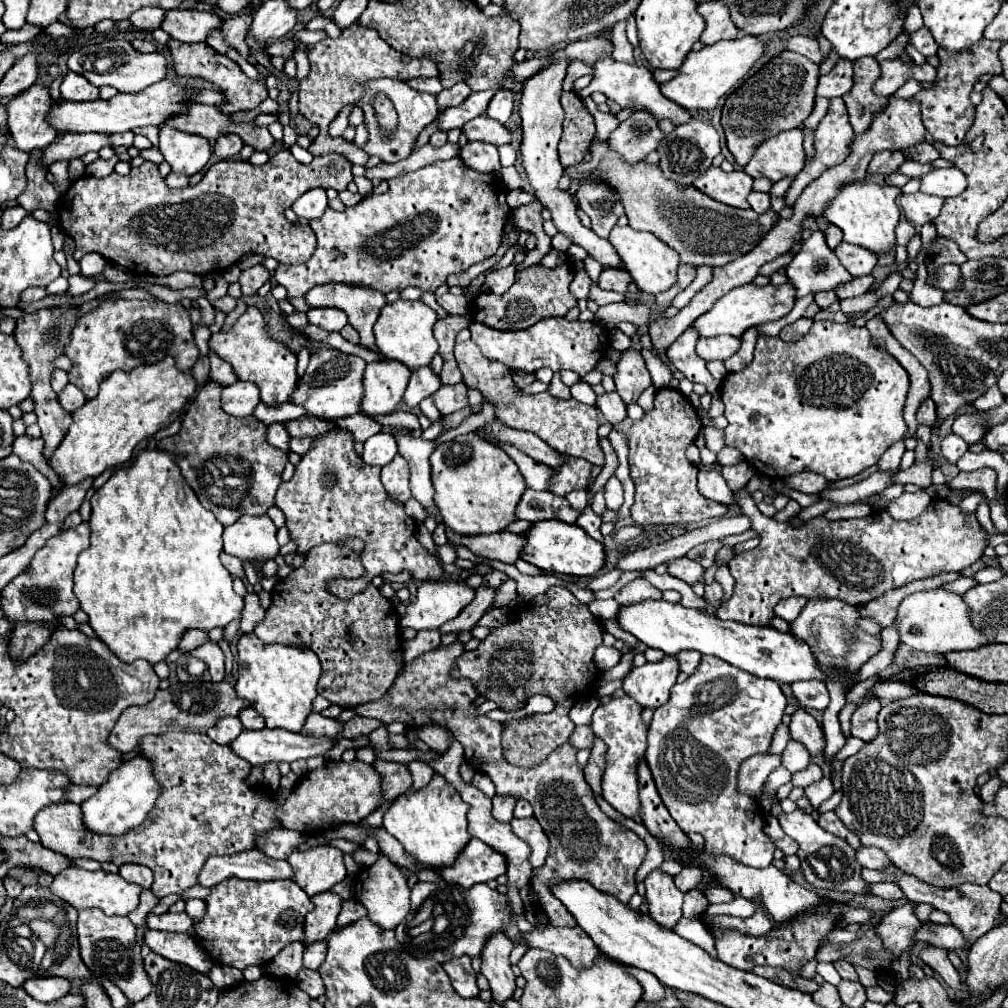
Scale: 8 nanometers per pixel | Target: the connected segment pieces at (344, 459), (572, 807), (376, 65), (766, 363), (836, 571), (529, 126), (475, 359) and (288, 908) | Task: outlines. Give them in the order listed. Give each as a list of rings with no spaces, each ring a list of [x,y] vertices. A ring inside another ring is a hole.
[[[338,430],[338,434],[326,434],[318,436],[318,446],[312,446],[296,466],[294,476],[288,482],[282,482],[276,492],[276,506],[286,514],[286,528],[290,530],[290,536],[298,542],[298,552],[308,552],[312,546],[334,542],[334,544],[346,544],[354,538],[360,538],[364,542],[364,550],[360,552],[362,566],[366,568],[366,574],[358,580],[334,580],[328,590],[334,596],[350,598],[364,590],[364,586],[382,572],[398,574],[398,572],[410,572],[414,580],[418,582],[430,582],[430,580],[442,580],[442,560],[428,552],[414,536],[414,520],[406,516],[404,504],[398,504],[390,498],[386,498],[384,486],[380,479],[381,468],[366,464],[354,450],[354,438],[348,430]]]
[[[454,642],[448,648],[436,648],[418,656],[410,666],[406,664],[400,670],[394,686],[384,698],[356,706],[356,714],[382,720],[384,724],[404,722],[406,726],[446,726],[464,746],[466,762],[476,772],[480,770],[492,778],[496,794],[510,794],[516,800],[528,800],[532,804],[534,818],[540,822],[550,840],[550,854],[544,866],[532,870],[530,886],[536,894],[536,906],[542,914],[546,914],[550,926],[576,926],[574,916],[570,916],[566,906],[552,894],[552,888],[562,882],[590,882],[596,890],[602,890],[626,904],[636,894],[634,874],[646,856],[644,840],[640,840],[632,830],[610,820],[598,808],[592,790],[576,764],[576,750],[570,748],[570,744],[556,748],[544,762],[532,768],[514,766],[504,758],[500,746],[502,724],[492,722],[486,716],[472,718],[472,712],[476,710],[472,700],[478,698],[474,684],[450,678],[452,662],[462,652],[464,646]]]
[[[358,24],[350,26],[350,30],[344,30],[340,38],[332,40],[326,38],[314,46],[308,46],[310,54],[310,74],[300,82],[300,114],[320,126],[320,134],[308,148],[314,156],[326,154],[326,152],[342,152],[342,156],[350,158],[352,164],[366,166],[368,154],[358,148],[354,142],[344,140],[342,136],[332,138],[328,134],[330,122],[336,118],[340,108],[350,102],[358,102],[364,94],[364,84],[370,80],[380,80],[380,78],[394,78],[394,80],[412,80],[420,76],[440,76],[438,64],[434,58],[410,58],[392,46],[388,46],[378,32],[370,28],[362,28]]]
[[[814,322],[810,332],[806,336],[802,336],[798,342],[784,342],[778,336],[760,336],[756,350],[754,350],[754,360],[740,372],[732,372],[722,380],[722,402],[726,406],[724,416],[728,418],[728,428],[726,428],[726,446],[732,446],[736,450],[742,452],[742,456],[756,468],[756,472],[760,476],[778,480],[778,478],[788,478],[790,474],[796,472],[816,472],[822,474],[828,482],[834,480],[842,480],[842,478],[850,478],[860,474],[864,468],[874,466],[880,456],[890,448],[892,442],[900,440],[908,426],[902,418],[902,410],[904,410],[904,402],[910,390],[910,378],[908,372],[900,366],[900,362],[896,358],[892,358],[886,350],[876,348],[870,340],[870,334],[866,328],[854,328],[850,324],[836,324],[836,322]]]
[[[742,488],[738,492],[738,506],[742,508],[742,514],[752,520],[752,530],[760,532],[760,544],[754,550],[736,554],[728,568],[734,576],[734,594],[728,602],[724,602],[718,608],[718,618],[722,620],[736,620],[742,624],[758,624],[766,626],[776,616],[774,606],[790,596],[804,596],[804,598],[838,598],[852,606],[862,606],[874,598],[880,598],[884,592],[892,588],[906,586],[914,580],[932,578],[940,572],[952,572],[952,570],[964,570],[966,566],[974,564],[984,548],[986,548],[986,532],[978,524],[974,514],[960,512],[958,506],[950,504],[942,498],[932,498],[930,506],[914,520],[894,520],[886,510],[876,510],[866,518],[854,518],[854,520],[838,520],[830,522],[822,516],[812,518],[802,528],[792,528],[786,522],[776,522],[774,518],[766,518],[760,514],[756,504],[752,502],[752,496],[746,494]]]
[[[556,62],[554,66],[548,66],[546,70],[542,70],[542,74],[536,74],[534,78],[530,78],[530,82],[524,84],[522,102],[520,102],[520,118],[522,118],[520,156],[522,156],[522,166],[526,170],[530,186],[534,188],[534,196],[538,198],[538,202],[542,202],[544,208],[550,210],[552,222],[558,228],[558,232],[568,236],[572,240],[572,244],[582,246],[588,252],[588,256],[598,260],[602,266],[624,268],[614,246],[608,240],[596,236],[594,230],[582,226],[580,218],[576,214],[578,208],[576,208],[572,194],[558,188],[558,180],[564,174],[564,168],[562,168],[560,158],[558,158],[558,142],[562,136],[562,122],[564,122],[564,114],[562,114],[562,106],[560,106],[564,76],[566,76],[566,62]]]
[[[472,340],[456,344],[454,354],[456,354],[458,368],[464,376],[464,384],[478,388],[488,402],[496,404],[496,418],[498,420],[502,420],[510,428],[534,432],[536,436],[546,440],[554,450],[558,450],[562,454],[568,454],[574,458],[584,458],[584,460],[598,464],[598,466],[604,464],[604,454],[600,450],[598,434],[596,434],[596,430],[598,430],[596,406],[582,404],[574,398],[572,400],[558,400],[558,398],[552,398],[548,392],[520,396],[518,394],[520,388],[514,384],[512,372],[506,370],[506,366],[502,366],[500,362],[484,358]]]
[[[234,876],[210,888],[204,902],[206,914],[194,922],[188,934],[206,950],[214,964],[226,964],[238,970],[252,964],[262,966],[288,942],[302,940],[304,916],[314,908],[308,894],[292,880],[254,882],[238,880]]]

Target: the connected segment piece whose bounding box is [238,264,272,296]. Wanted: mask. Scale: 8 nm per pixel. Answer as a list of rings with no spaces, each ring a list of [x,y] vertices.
[[[262,264],[260,266],[252,266],[248,270],[242,272],[240,276],[240,286],[242,286],[242,294],[244,296],[250,296],[250,294],[256,294],[260,286],[264,286],[268,280],[270,280],[270,270],[266,270]]]

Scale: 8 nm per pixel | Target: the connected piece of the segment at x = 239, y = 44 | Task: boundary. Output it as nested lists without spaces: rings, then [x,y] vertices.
[[[242,12],[230,20],[226,20],[222,24],[222,36],[224,36],[224,42],[228,46],[232,46],[234,50],[238,50],[238,54],[242,58],[246,58],[248,62],[256,64],[256,58],[250,54],[250,48],[246,44],[246,32],[250,28],[250,22],[252,22],[252,14],[250,12]]]

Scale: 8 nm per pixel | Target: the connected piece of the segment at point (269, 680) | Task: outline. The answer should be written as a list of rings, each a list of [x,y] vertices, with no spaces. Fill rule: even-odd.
[[[252,632],[238,640],[238,698],[250,702],[254,710],[264,718],[266,728],[284,728],[288,732],[302,732],[306,718],[312,712],[312,702],[318,696],[318,680],[322,676],[320,662],[314,652],[280,646],[262,644]]]

